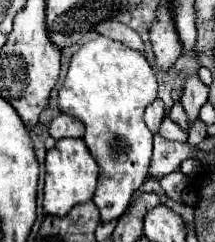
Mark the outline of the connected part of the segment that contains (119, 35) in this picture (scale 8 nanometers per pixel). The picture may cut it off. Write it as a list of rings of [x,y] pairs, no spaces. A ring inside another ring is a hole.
[[[116,19],[102,21],[102,23],[96,27],[96,31],[102,33],[102,35],[106,35],[106,37],[112,37],[112,39],[124,43],[124,45],[128,45],[128,47],[134,49],[134,51],[146,53],[146,43],[140,39],[140,35],[138,35],[134,29],[130,29],[128,25],[118,23]]]

